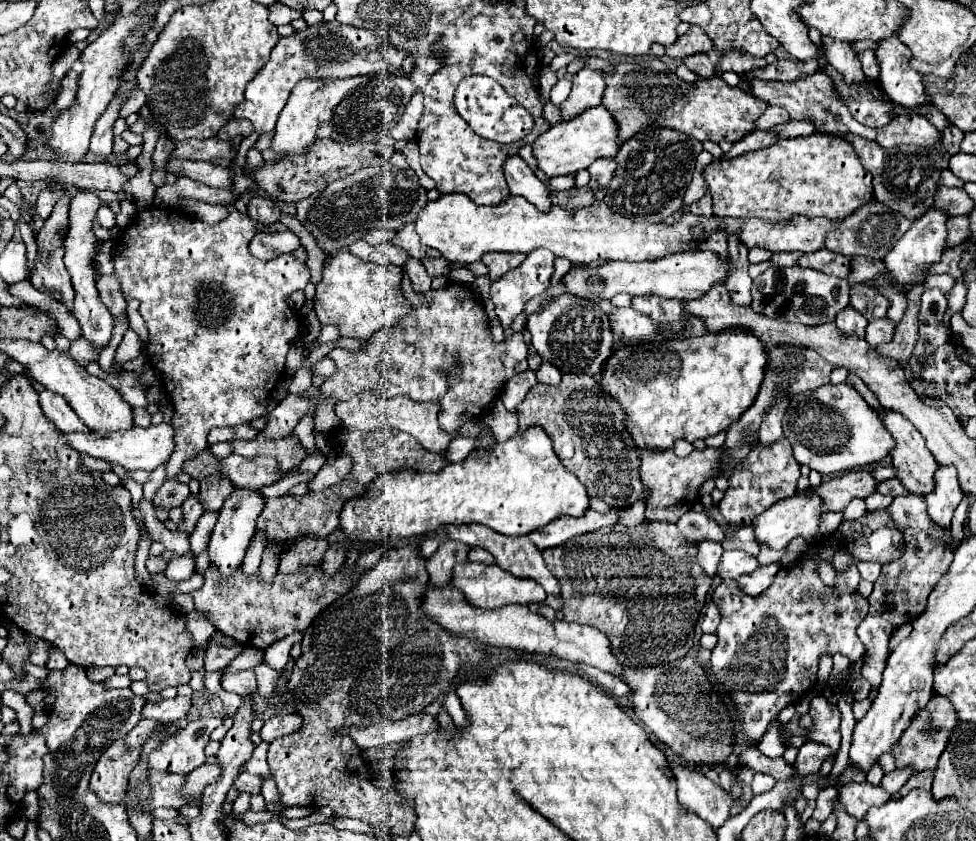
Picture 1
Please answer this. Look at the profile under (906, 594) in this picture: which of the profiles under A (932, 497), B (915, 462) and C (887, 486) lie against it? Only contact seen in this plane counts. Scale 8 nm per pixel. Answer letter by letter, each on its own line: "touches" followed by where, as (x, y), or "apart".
A: touches (930, 517)
B: touches (916, 494)
C: touches (901, 495)

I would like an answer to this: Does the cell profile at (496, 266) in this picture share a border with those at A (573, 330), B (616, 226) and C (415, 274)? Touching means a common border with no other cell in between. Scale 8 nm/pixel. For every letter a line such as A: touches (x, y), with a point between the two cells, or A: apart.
A: apart
B: touches (503, 251)
C: apart

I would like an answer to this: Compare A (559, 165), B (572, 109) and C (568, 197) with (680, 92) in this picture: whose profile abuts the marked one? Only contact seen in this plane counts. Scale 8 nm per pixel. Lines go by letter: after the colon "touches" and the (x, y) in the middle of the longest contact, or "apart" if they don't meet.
A: touches (613, 121)
B: touches (604, 88)
C: apart

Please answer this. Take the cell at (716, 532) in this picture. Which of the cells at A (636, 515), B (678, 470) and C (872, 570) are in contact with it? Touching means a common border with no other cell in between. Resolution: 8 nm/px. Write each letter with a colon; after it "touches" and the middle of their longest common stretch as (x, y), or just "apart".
A: apart
B: touches (682, 515)
C: apart

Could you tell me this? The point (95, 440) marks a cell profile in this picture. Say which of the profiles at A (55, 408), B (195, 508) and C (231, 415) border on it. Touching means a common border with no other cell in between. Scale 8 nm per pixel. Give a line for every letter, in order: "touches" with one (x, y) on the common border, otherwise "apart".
A: touches (72, 431)
B: apart
C: touches (173, 441)

